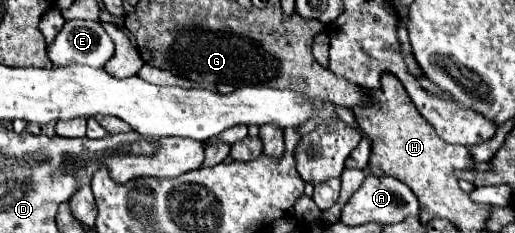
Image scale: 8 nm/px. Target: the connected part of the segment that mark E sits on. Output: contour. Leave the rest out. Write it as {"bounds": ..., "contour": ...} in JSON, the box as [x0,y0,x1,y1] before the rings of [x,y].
{"bounds":[47,20,113,68],"contour":[[[69,20],[47,46],[47,56],[55,66],[85,64],[91,68],[103,68],[113,56],[113,40],[99,22]]]}

